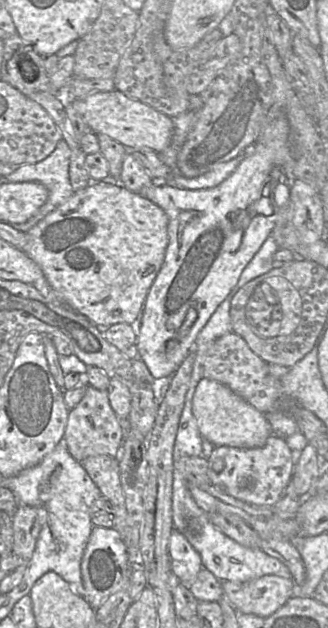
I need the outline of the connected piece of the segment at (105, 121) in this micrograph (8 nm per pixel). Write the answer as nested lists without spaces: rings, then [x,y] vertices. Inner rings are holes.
[[[117,90],[73,99],[72,106],[93,132],[104,134],[127,149],[148,148],[160,154],[172,141],[174,130],[172,118]]]

